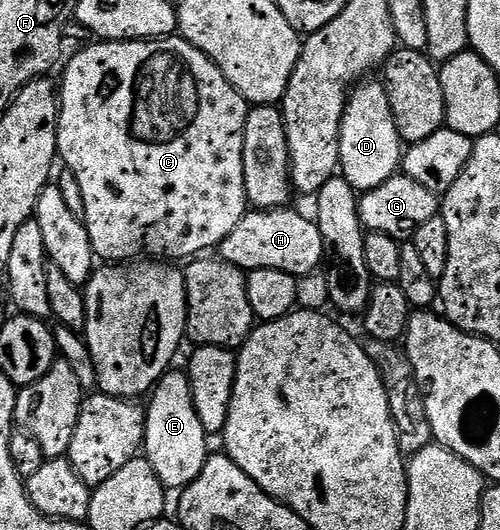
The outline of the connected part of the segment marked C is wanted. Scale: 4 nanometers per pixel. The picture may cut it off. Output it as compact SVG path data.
M179 35L151 41L105 41L92 43L81 53L76 53L64 69L64 78L58 81L60 118L56 124L56 151L63 168L78 179L82 187L84 216L88 226L90 243L97 258L104 263L136 263L141 259L159 259L164 263L180 263L197 255L215 250L238 227L238 223L249 212L248 196L244 186L244 128L250 108L249 102L222 75L220 68L202 51L198 51L189 41Z

